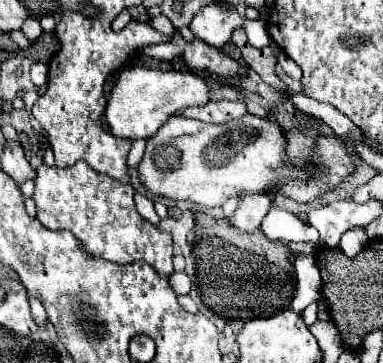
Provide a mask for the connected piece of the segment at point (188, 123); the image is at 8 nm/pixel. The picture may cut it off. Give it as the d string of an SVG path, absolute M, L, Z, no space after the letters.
M245 114L239 120L231 120L225 124L205 124L191 118L171 116L155 136L147 140L145 154L141 164L137 166L139 182L155 196L173 198L173 200L191 200L205 208L221 206L227 198L237 196L239 192L273 192L283 194L299 204L309 204L313 198L325 194L327 190L335 190L335 186L351 174L351 144L339 136L319 136L317 138L317 156L319 156L319 178L307 178L307 170L297 170L283 164L285 152L285 136L279 124L269 122L267 118L259 118L253 114Z

